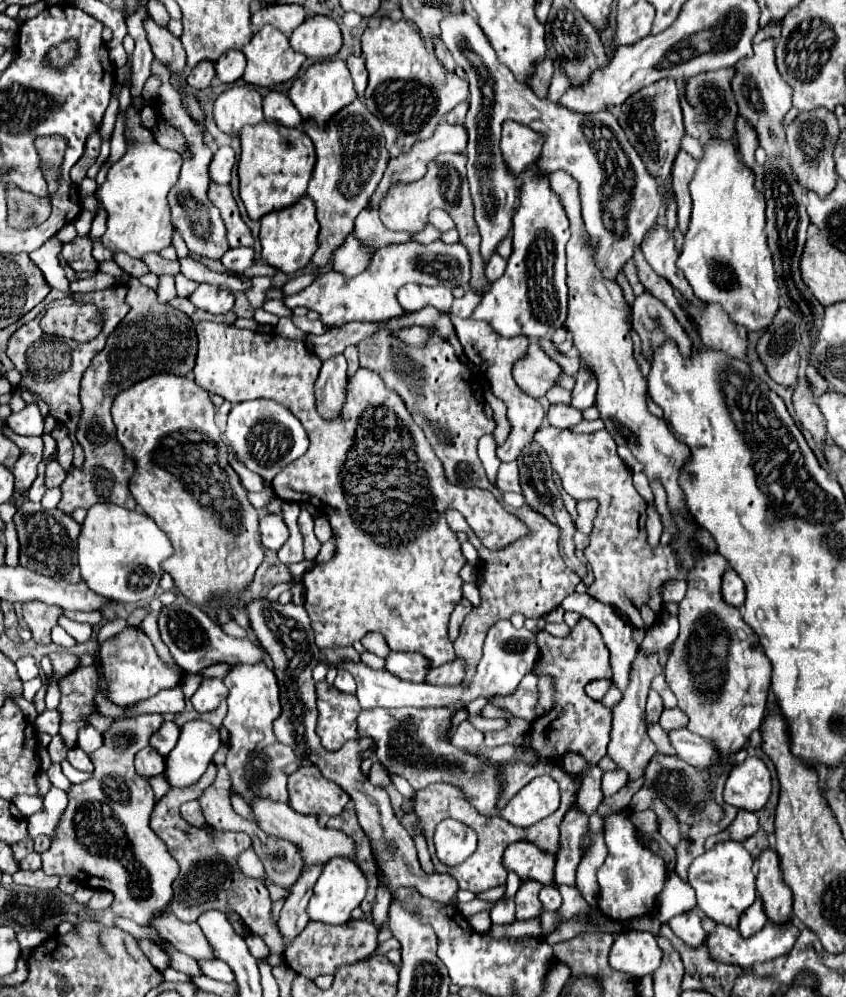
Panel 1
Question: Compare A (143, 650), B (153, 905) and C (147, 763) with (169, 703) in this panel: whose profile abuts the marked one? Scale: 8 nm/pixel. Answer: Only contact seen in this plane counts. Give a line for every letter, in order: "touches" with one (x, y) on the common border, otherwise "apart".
A: touches (157, 692)
B: touches (146, 712)
C: apart

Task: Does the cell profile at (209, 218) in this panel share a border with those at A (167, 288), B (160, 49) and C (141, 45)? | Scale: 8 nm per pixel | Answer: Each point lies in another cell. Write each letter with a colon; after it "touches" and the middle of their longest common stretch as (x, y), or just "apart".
A: apart
B: touches (165, 65)
C: touches (172, 186)

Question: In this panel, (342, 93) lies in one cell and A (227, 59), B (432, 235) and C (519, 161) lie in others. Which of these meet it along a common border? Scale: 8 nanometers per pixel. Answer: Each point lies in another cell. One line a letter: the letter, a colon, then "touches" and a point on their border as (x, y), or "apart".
A: apart
B: apart
C: apart

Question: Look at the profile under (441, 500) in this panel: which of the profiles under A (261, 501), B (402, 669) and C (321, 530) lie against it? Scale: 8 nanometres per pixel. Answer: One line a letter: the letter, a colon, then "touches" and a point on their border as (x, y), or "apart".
A: touches (274, 490)
B: touches (416, 652)
C: touches (328, 522)

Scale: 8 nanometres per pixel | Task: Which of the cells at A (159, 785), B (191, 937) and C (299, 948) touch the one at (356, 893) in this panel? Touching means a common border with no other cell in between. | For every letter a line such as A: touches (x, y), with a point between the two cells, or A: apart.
A: apart
B: apart
C: touches (329, 924)

